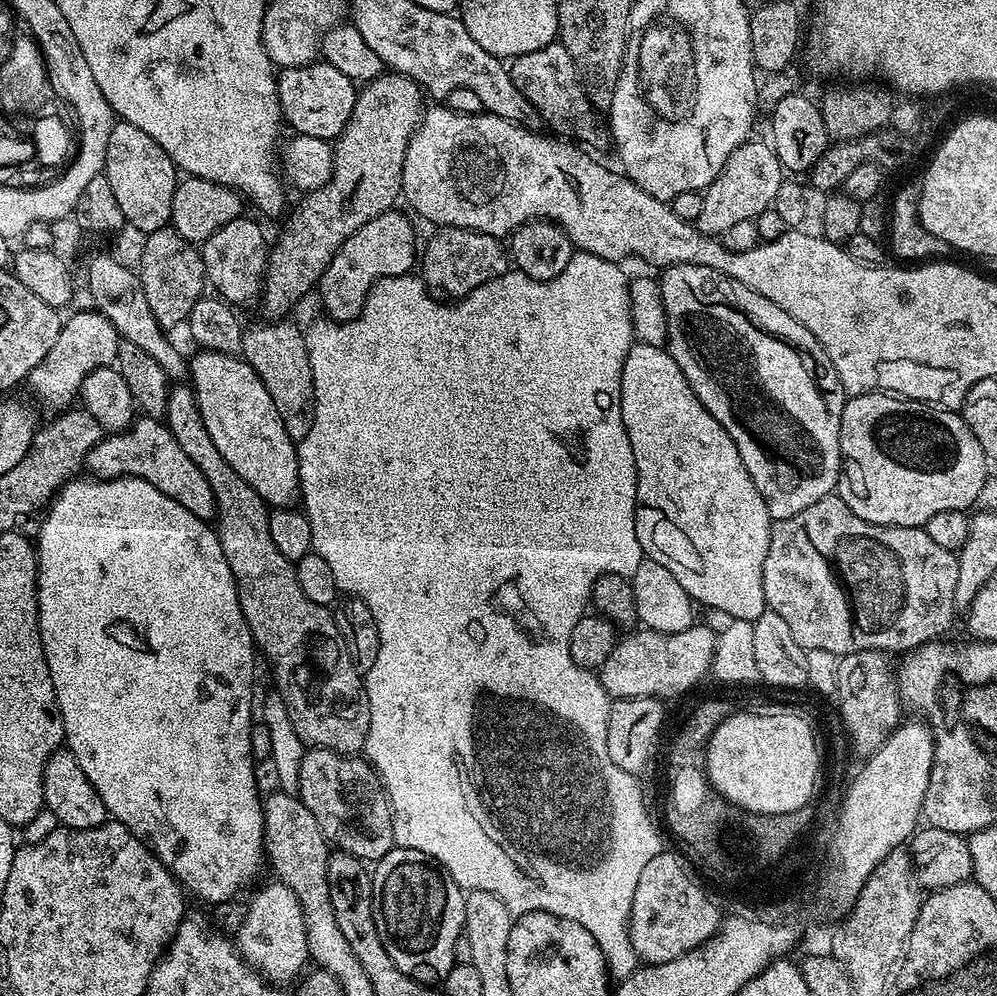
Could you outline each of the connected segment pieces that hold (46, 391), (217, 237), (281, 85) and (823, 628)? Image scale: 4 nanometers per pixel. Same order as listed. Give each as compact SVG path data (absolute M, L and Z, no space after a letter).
M76 312L69 320L67 317L61 323L58 342L54 342L50 354L46 354L46 358L38 362L38 366L34 366L26 381L27 387L32 387L33 394L46 407L56 408L52 410L67 409L79 397L86 374L90 374L96 368L115 365L120 347L120 331L101 312Z
M241 214L234 222L226 222L226 226L214 230L200 248L207 283L216 287L215 295L233 306L259 301L264 290L264 273L268 271L269 251L270 240L264 237L259 222L247 220L247 215Z
M323 62L286 68L277 75L276 85L284 124L292 127L293 133L332 142L342 134L346 122L350 122L358 88L342 70L334 70L334 66Z
M838 494L824 496L814 506L806 506L806 510L798 510L785 520L773 523L772 537L770 538L770 550L766 550L766 566L762 570L762 590L767 611L779 614L790 626L790 634L794 634L794 642L805 650L826 650L837 658L857 652L858 650L874 650L885 654L900 652L907 654L922 644L931 644L952 624L952 612L957 611L956 587L958 586L958 562L957 553L950 550L942 550L931 540L930 534L926 534L923 528L895 528L889 524L875 524L866 522L866 518L858 518L850 506Z

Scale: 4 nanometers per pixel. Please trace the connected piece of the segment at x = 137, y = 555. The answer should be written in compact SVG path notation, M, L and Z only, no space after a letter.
M123 476L117 480L97 480L87 478L80 480L73 478L68 481L60 490L60 495L52 501L47 509L48 517L44 520L44 525L40 528L40 544L38 540L38 551L36 553L36 597L38 598L38 614L40 615L40 641L46 654L46 666L50 666L50 678L54 682L56 691L56 701L60 707L60 717L64 723L64 738L67 751L74 754L78 766L82 766L82 774L90 778L90 786L98 790L98 798L106 806L109 817L115 823L124 824L137 838L147 846L161 862L167 864L172 869L173 876L180 881L181 885L189 893L201 896L204 900L209 900L212 904L224 904L227 900L232 900L256 875L260 872L260 863L265 863L264 854L264 805L262 803L262 792L256 789L256 768L251 752L251 728L254 725L252 718L252 683L256 680L256 660L258 652L252 642L250 626L242 614L242 606L238 602L238 590L234 582L234 574L226 562L226 554L222 554L220 540L216 536L216 529L209 521L199 520L186 506L178 506L174 498L166 498L162 490L150 486L150 482L139 480L133 476Z

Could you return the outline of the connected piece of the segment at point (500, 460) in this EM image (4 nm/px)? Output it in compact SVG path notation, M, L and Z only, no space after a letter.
M573 251L570 262L562 274L553 280L535 280L525 272L509 270L498 278L478 286L466 298L457 299L452 304L436 304L433 293L426 287L423 279L416 274L403 276L387 276L377 282L370 290L359 316L353 320L338 321L321 318L313 322L304 332L306 350L310 358L310 370L314 378L314 422L310 426L310 434L298 442L296 457L298 458L298 474L300 475L300 500L302 512L307 516L312 535L311 551L319 554L334 570L334 582L338 582L341 593L345 597L355 598L370 606L370 614L374 614L374 622L378 622L378 658L368 672L363 673L364 689L368 695L370 710L370 726L368 737L364 743L363 755L367 757L376 775L379 776L388 801L392 807L394 822L394 838L396 847L422 850L439 864L443 864L445 872L454 878L460 888L468 892L489 892L500 899L513 914L525 912L549 912L558 918L570 918L570 922L578 922L590 930L594 942L604 955L609 973L613 977L623 978L636 971L638 957L630 942L628 919L634 902L634 890L638 886L638 878L642 878L642 870L650 863L650 858L662 851L660 832L652 825L652 816L644 805L644 792L635 775L614 766L610 762L610 746L606 746L606 726L610 722L612 700L608 691L602 686L599 675L591 668L579 668L570 658L570 634L574 634L574 626L589 611L592 598L592 587L599 576L608 572L630 574L638 570L638 566L646 557L638 542L636 533L636 467L634 466L634 450L630 450L630 438L626 434L626 426L622 422L620 395L622 394L622 366L626 362L626 354L634 343L632 331L632 295L628 293L629 277L619 263L606 258L598 258L589 252Z

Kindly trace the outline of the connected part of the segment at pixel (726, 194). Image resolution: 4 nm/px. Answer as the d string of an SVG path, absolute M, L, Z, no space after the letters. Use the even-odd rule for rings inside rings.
M749 138L739 144L726 158L726 166L714 178L714 182L703 189L702 212L695 221L696 229L707 236L723 237L730 226L738 222L755 220L764 211L771 209L775 202L778 188L786 179L786 169L780 165L780 159L771 143L764 144L757 138Z

